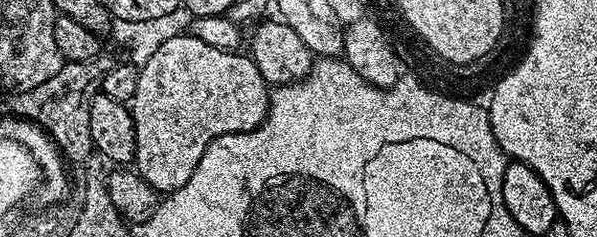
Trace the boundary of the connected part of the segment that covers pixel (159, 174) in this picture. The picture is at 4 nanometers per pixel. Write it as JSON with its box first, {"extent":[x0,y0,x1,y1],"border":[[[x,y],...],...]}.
{"extent":[129,32,269,195],"border":[[[190,32],[177,35],[176,38],[169,39],[161,44],[157,48],[157,52],[153,53],[153,56],[149,58],[148,62],[139,67],[137,92],[133,96],[133,100],[129,103],[129,109],[133,116],[133,124],[137,132],[137,148],[135,149],[135,160],[133,163],[134,169],[156,192],[169,195],[177,188],[181,188],[181,184],[185,184],[189,180],[189,176],[193,176],[193,168],[197,168],[201,156],[205,156],[205,148],[208,144],[226,134],[236,134],[237,132],[245,132],[246,130],[257,128],[265,120],[268,105],[269,83],[261,76],[261,72],[257,72],[257,64],[246,53],[213,48],[213,44],[205,44],[205,40],[197,40]]]}

